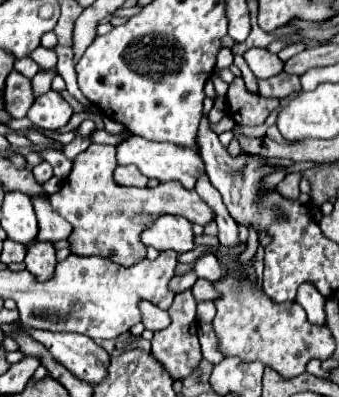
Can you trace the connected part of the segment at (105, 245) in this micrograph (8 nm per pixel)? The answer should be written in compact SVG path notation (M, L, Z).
M91 144L87 152L73 160L73 170L63 180L61 190L49 196L53 208L73 224L73 232L68 238L72 254L101 256L127 268L145 258L147 248L141 242L141 232L147 230L157 216L177 214L201 226L215 218L215 212L199 198L199 194L195 190L185 190L179 182L165 182L155 188L127 188L115 184L115 166L115 146Z

